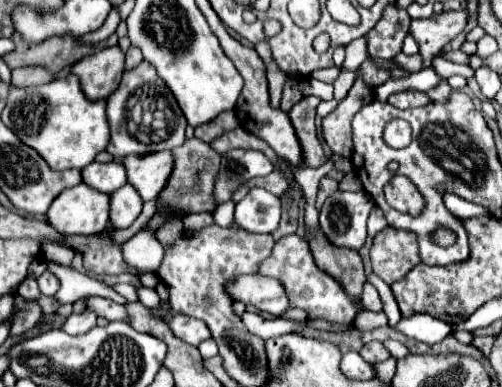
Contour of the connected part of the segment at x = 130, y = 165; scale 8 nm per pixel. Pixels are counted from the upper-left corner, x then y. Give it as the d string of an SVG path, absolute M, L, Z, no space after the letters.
M155 152L145 156L125 156L121 164L125 166L127 182L135 186L143 202L147 202L147 200L155 200L161 188L165 186L173 168L173 154Z

